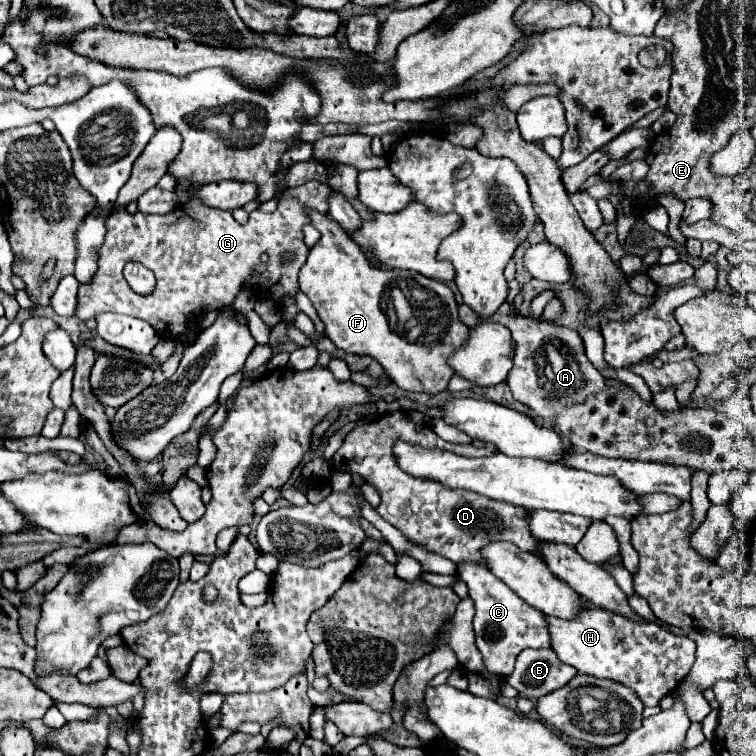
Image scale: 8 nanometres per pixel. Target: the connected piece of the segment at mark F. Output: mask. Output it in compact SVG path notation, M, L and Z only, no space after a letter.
M306 208L306 212L310 216L312 226L322 236L310 248L310 254L304 266L300 268L298 284L300 290L314 304L320 320L324 322L328 338L332 338L334 344L344 352L376 358L382 364L382 368L386 368L386 374L392 378L392 382L398 384L402 390L430 394L442 392L448 386L450 378L454 376L454 370L448 364L448 356L454 350L462 348L462 344L466 344L470 336L470 328L458 318L458 304L454 292L446 284L426 278L412 270L392 270L372 266L362 248L354 244L354 240L338 222L334 222L328 214L316 212L312 208Z

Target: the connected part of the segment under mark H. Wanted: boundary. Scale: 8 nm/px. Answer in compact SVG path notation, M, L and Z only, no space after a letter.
M582 610L572 620L560 620L556 616L548 616L548 630L552 632L552 648L562 662L574 666L580 674L610 678L626 684L638 694L644 706L658 706L662 696L674 692L694 664L694 642L688 636L676 636L660 628L658 624L632 622L624 616L604 610Z

